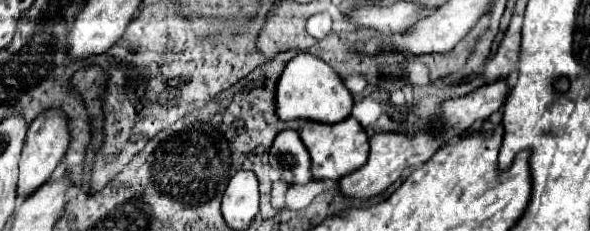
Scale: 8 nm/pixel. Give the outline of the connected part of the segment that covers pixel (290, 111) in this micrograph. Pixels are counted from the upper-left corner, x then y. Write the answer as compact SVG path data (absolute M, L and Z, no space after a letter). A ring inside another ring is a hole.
M300 52L286 62L274 94L276 116L280 120L316 120L316 122L340 122L348 118L352 110L352 96L344 86L342 78L320 58Z

